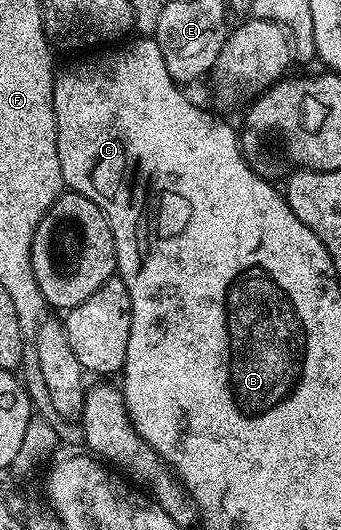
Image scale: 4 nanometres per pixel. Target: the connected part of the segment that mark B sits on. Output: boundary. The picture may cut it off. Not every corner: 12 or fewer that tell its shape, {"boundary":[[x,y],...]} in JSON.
{"boundary":[[263,264],[223,288],[227,396],[243,420],[295,400],[311,336]]}

